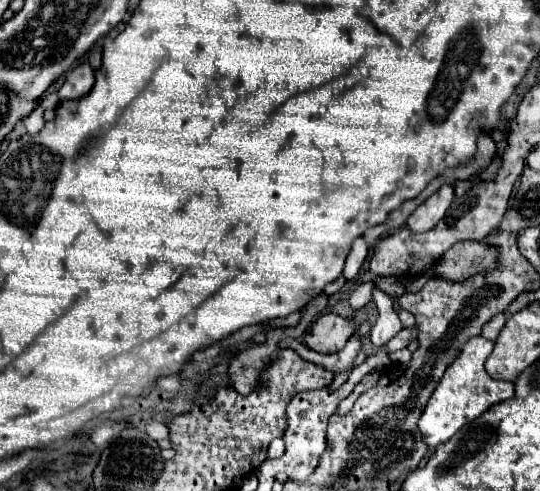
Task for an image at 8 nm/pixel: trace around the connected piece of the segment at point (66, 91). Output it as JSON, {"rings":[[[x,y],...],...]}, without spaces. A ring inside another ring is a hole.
{"rings":[[[87,62],[75,66],[67,78],[65,78],[65,84],[61,86],[59,90],[59,100],[79,100],[83,98],[83,94],[87,94],[95,84],[95,76],[93,76],[93,70]]]}

